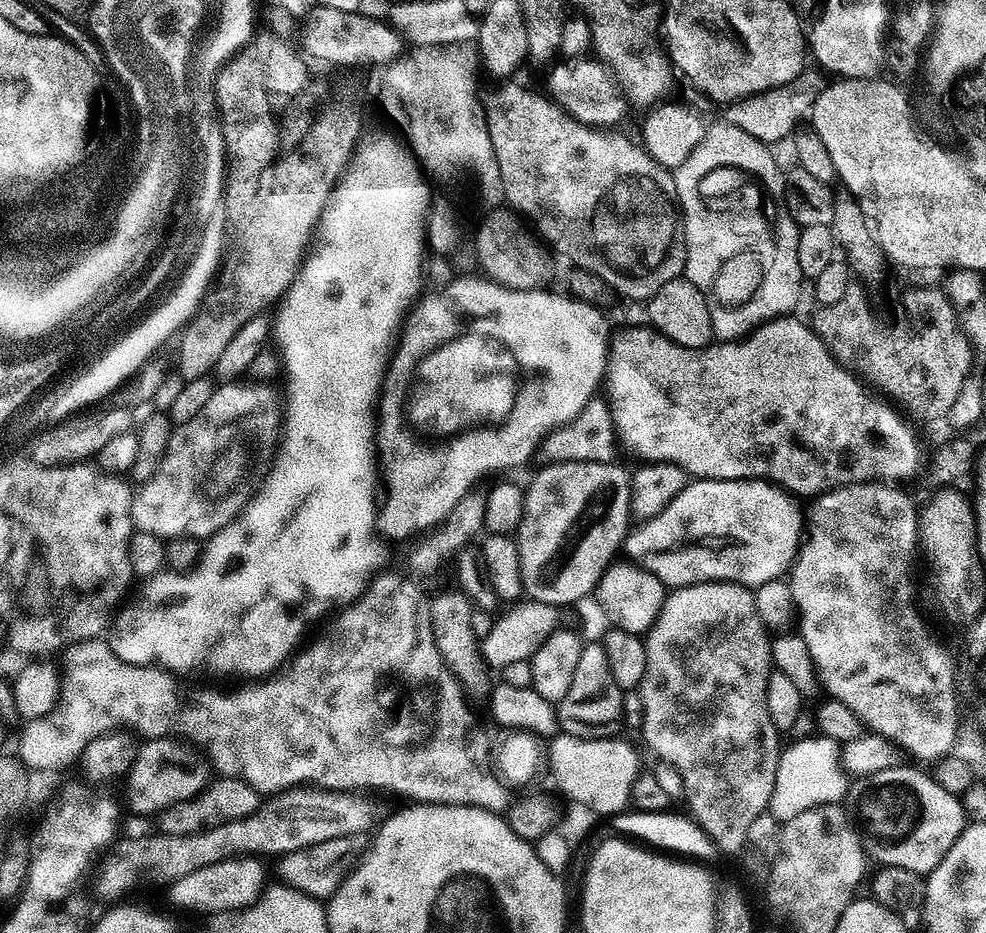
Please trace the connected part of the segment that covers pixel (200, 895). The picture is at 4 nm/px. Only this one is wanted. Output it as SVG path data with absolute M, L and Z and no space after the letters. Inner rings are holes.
M236 856L232 860L202 866L202 870L194 870L167 885L168 900L174 907L181 908L184 912L212 912L211 914L239 912L240 909L254 903L264 891L266 887L264 864L263 859L254 856Z

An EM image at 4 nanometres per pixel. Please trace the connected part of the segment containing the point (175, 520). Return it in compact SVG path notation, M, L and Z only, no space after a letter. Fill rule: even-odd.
M255 382L221 383L219 386L213 387L212 393L210 394L210 402L206 402L206 406L202 406L202 410L199 414L194 414L194 418L190 418L190 422L177 424L173 427L172 437L166 446L166 454L160 459L158 470L154 470L154 474L151 478L143 481L143 483L135 489L132 498L132 523L135 531L154 534L161 538L194 536L197 540L204 542L212 537L218 530L222 530L227 526L227 524L243 510L245 504L252 499L258 487L258 481L265 475L266 469L269 467L270 461L273 459L278 447L278 433L282 428L282 404L278 396L276 400L275 394L271 392L272 390L273 389L267 385Z

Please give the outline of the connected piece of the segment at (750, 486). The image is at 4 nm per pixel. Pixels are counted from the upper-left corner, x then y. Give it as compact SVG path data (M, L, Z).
M697 480L685 483L684 488L670 502L670 506L666 506L666 510L662 510L662 514L658 514L652 520L646 520L637 523L635 527L629 531L624 537L622 545L623 551L629 552L631 559L646 570L650 570L650 574L654 574L663 582L665 589L685 588L691 584L709 584L715 580L725 580L731 584L743 584L745 588L753 590L761 588L766 582L771 580L779 580L791 569L794 561L796 561L796 553L800 551L802 537L806 532L806 520L802 515L802 508L795 504L797 501L781 485L772 483L771 480Z

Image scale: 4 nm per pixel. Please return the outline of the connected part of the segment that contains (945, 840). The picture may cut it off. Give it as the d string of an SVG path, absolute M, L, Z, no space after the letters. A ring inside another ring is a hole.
M904 762L853 779L848 785L846 808L869 861L877 860L875 863L880 866L906 866L906 870L921 874L932 872L942 862L943 856L966 827L961 797L942 790L942 786L938 786L936 779L927 771L907 768Z

